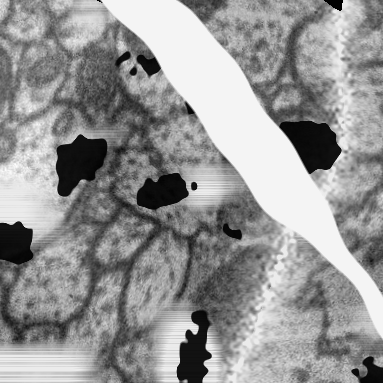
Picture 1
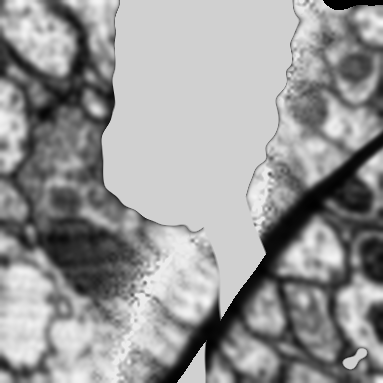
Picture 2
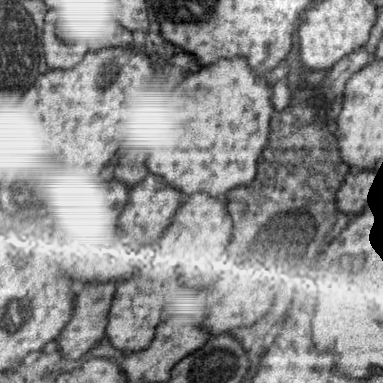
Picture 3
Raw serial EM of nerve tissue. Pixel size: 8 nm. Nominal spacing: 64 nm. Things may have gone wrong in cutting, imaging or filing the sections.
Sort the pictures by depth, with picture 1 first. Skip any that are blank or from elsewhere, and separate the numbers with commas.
1, 2, 3

